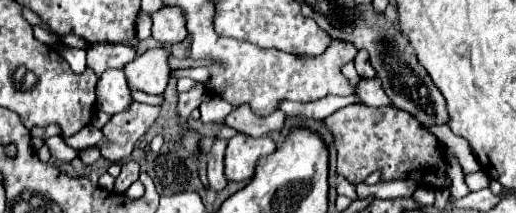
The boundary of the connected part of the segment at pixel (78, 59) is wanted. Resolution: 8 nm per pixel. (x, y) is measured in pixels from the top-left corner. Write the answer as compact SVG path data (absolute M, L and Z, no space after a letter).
M55 45L55 51L59 51L59 55L61 57L65 57L69 63L71 63L71 67L73 67L73 71L77 71L77 73L83 73L85 69L87 69L87 61L85 61L85 49L69 49L69 47L65 47L65 45Z

